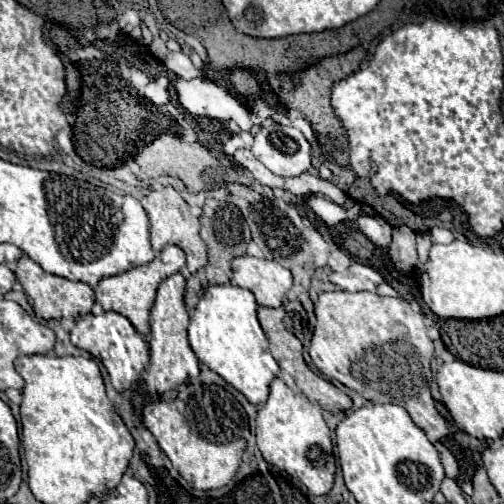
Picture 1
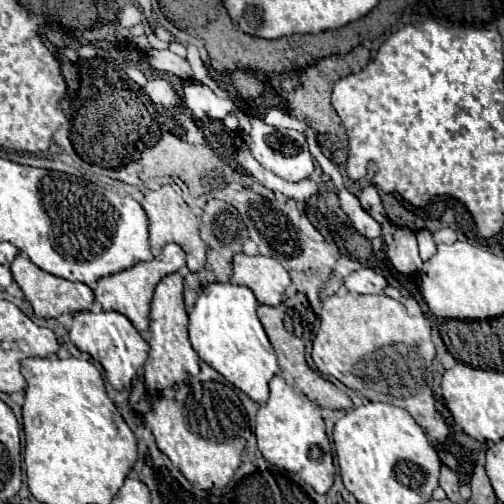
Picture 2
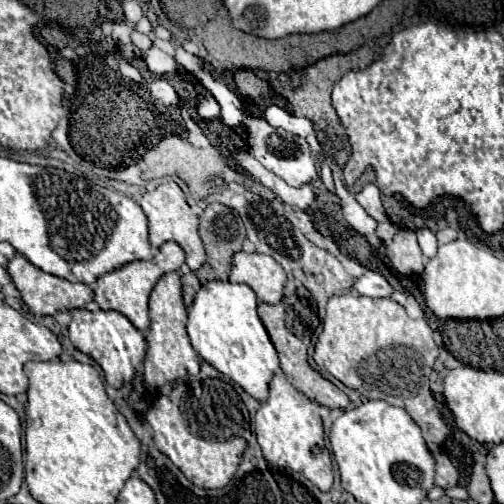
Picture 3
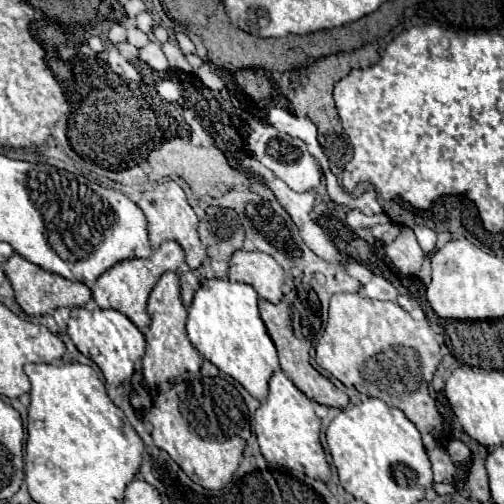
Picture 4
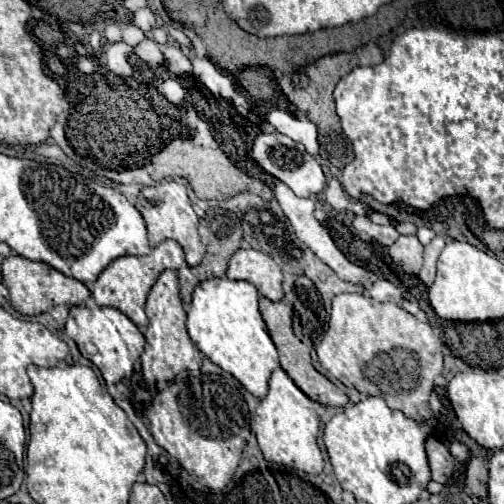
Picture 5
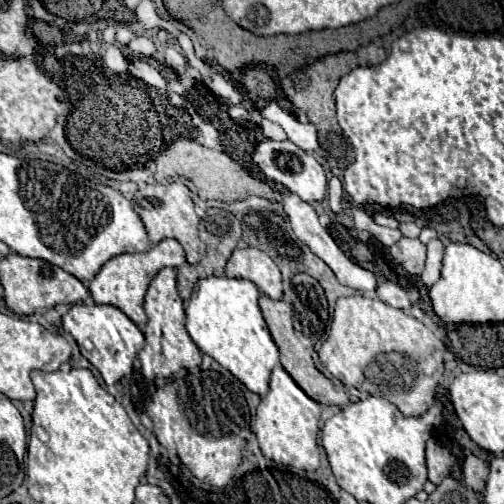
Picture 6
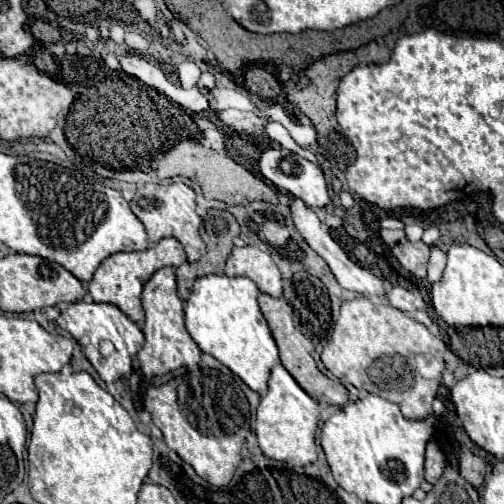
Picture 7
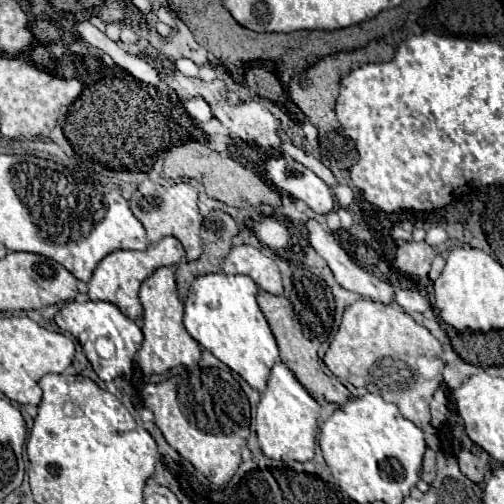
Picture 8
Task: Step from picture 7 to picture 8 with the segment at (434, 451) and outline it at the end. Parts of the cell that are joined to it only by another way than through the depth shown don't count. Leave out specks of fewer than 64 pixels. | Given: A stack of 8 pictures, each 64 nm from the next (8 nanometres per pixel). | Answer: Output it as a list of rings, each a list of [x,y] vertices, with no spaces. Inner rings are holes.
[[[426,450],[424,454],[424,468],[422,468],[422,480],[432,484],[436,478],[436,452],[434,450]]]

